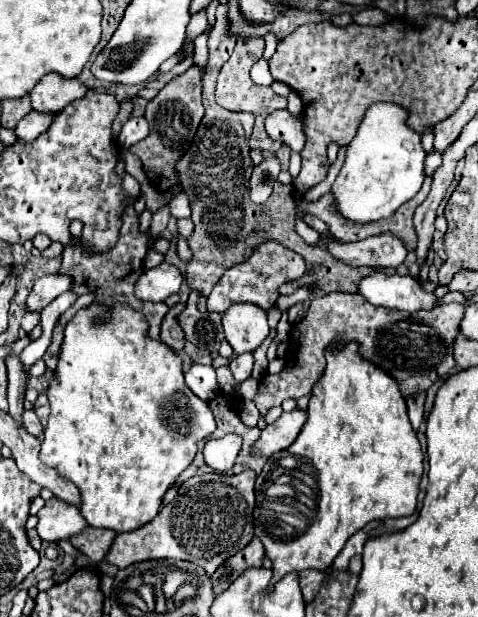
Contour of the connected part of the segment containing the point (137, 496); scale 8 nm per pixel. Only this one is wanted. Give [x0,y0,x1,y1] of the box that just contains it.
[40,304,216,532]

